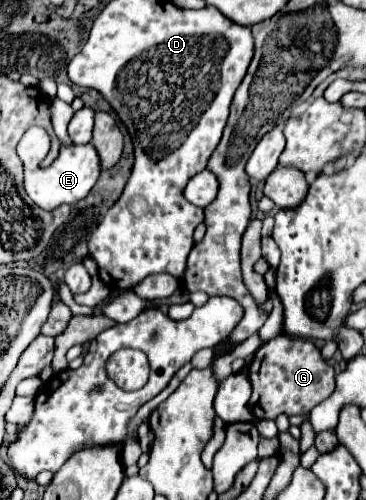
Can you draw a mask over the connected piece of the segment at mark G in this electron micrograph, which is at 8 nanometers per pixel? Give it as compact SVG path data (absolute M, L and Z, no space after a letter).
M280 332L276 338L264 342L252 358L248 368L252 382L252 402L256 402L256 418L276 420L280 414L306 414L316 404L334 392L334 368L322 358L312 340L292 338Z

